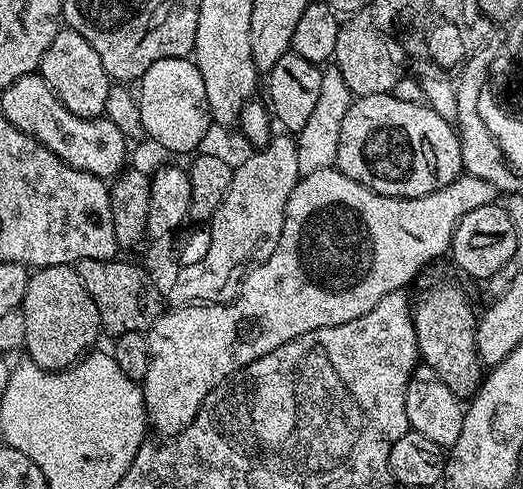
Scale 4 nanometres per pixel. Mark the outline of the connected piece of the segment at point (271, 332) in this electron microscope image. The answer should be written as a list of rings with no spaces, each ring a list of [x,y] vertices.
[[[337,167],[306,174],[295,184],[293,191],[289,195],[289,203],[285,207],[285,223],[281,231],[279,245],[273,251],[273,255],[269,255],[269,259],[265,259],[261,264],[248,271],[247,277],[243,280],[243,286],[240,287],[234,301],[171,307],[164,311],[152,323],[150,329],[147,330],[145,336],[147,338],[147,346],[149,347],[149,371],[141,382],[141,388],[150,428],[154,432],[156,429],[157,432],[163,433],[159,435],[162,435],[164,438],[170,439],[175,437],[185,427],[189,427],[189,423],[193,423],[193,419],[199,414],[199,409],[205,403],[205,399],[218,385],[222,385],[233,374],[240,373],[249,363],[261,359],[261,355],[269,355],[269,351],[277,351],[277,347],[281,347],[309,331],[317,331],[321,327],[333,327],[341,323],[349,323],[349,319],[357,319],[361,315],[373,311],[373,307],[377,307],[377,303],[381,303],[381,299],[385,299],[385,295],[400,292],[404,287],[407,287],[403,285],[409,284],[430,261],[437,260],[442,253],[444,256],[450,250],[451,237],[455,233],[455,226],[459,224],[459,221],[465,214],[477,207],[485,207],[492,204],[496,197],[497,190],[489,183],[485,183],[485,179],[477,179],[476,177],[468,177],[466,175],[460,175],[456,177],[453,183],[449,183],[437,191],[426,193],[420,197],[386,197],[380,193],[375,193],[369,187],[365,187],[360,181],[349,179],[349,175],[345,175]]]

